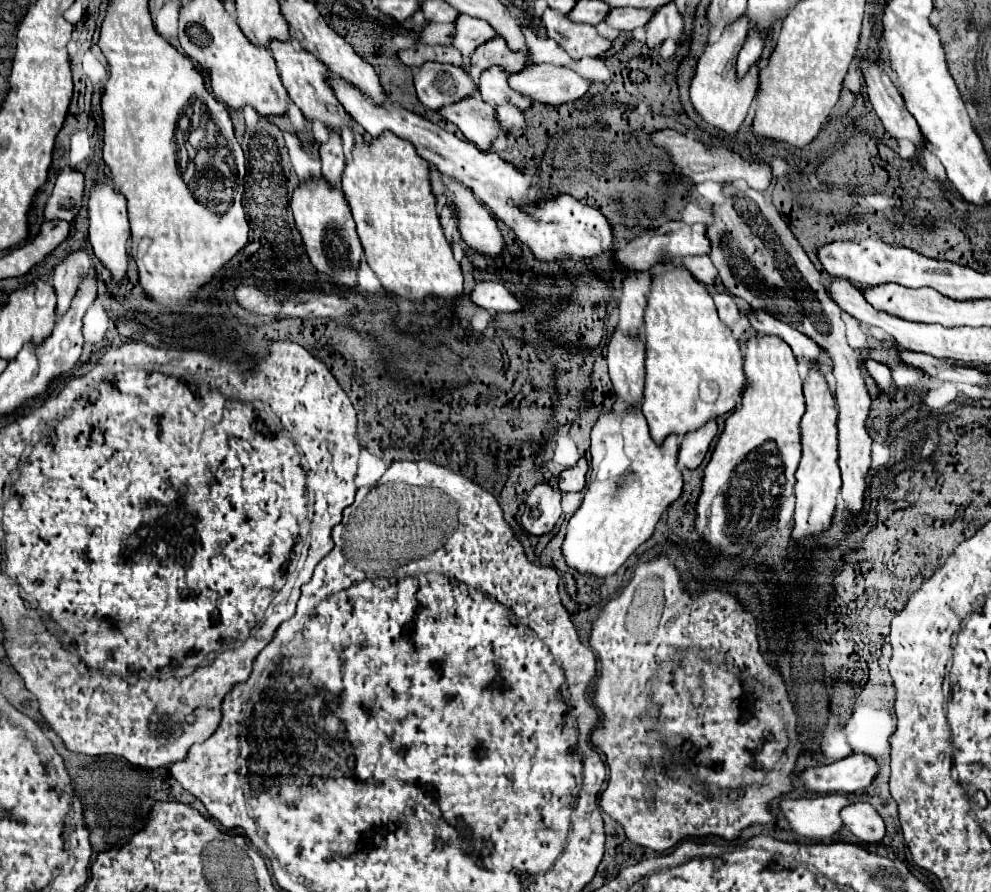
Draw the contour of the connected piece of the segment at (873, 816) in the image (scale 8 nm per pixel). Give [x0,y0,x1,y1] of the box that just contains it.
[841,803,885,843]

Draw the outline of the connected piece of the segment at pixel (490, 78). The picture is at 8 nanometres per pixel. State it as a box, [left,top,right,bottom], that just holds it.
[479,65,533,111]

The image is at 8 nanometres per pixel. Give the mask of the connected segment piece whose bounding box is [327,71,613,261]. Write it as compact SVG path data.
M327 71L327 81L335 89L335 97L339 97L339 103L347 113L351 115L353 121L357 121L369 135L377 137L383 131L393 131L397 137L407 139L415 145L417 153L427 159L433 167L437 167L441 173L455 177L461 185L467 185L483 201L495 215L497 219L507 225L509 229L515 231L517 239L527 245L533 255L541 261L557 261L561 255L569 257L595 257L605 249L611 249L613 243L613 233L611 225L607 219L593 207L579 203L577 199L569 195L557 195L555 201L541 201L537 205L531 203L533 213L525 213L519 203L527 199L527 189L531 185L529 177L519 173L511 163L503 161L497 153L483 153L479 151L473 143L457 139L455 135L443 131L439 125L403 109L401 105L395 105L391 101L371 101L361 89L355 89L355 85L347 85L347 81L339 79L335 73Z

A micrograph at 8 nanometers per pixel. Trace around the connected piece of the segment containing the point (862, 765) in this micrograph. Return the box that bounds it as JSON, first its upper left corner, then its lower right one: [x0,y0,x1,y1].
[799,753,879,793]

